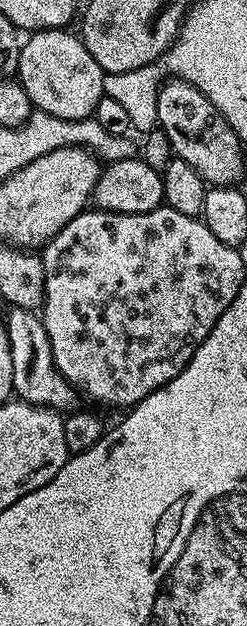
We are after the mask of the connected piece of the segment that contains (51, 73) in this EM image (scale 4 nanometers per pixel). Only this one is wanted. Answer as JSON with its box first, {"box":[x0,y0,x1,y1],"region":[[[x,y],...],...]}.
{"box":[16,29,105,120],"region":[[[68,29],[39,30],[28,35],[24,39],[16,77],[21,86],[26,90],[32,105],[36,109],[47,112],[51,116],[59,116],[63,120],[83,120],[93,117],[99,100],[105,97],[105,71],[95,64],[95,56],[87,52],[87,48],[81,43],[76,33],[68,34]]]}

